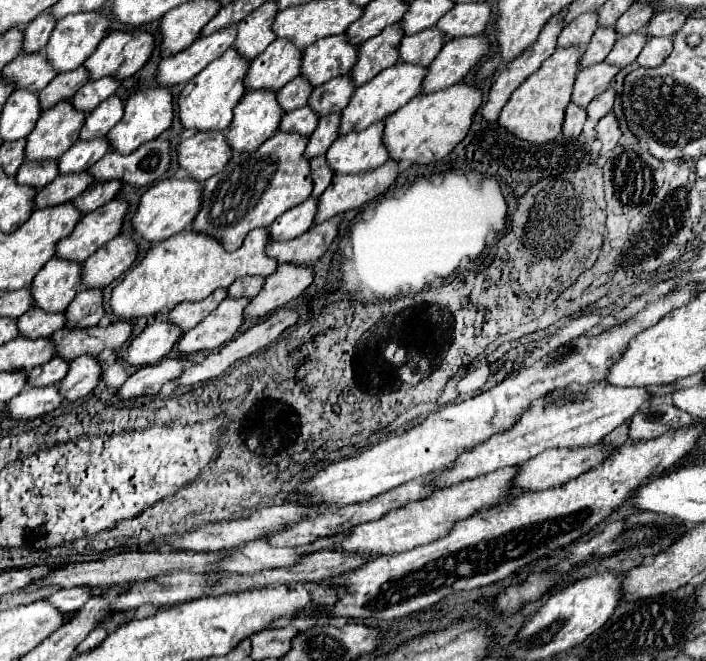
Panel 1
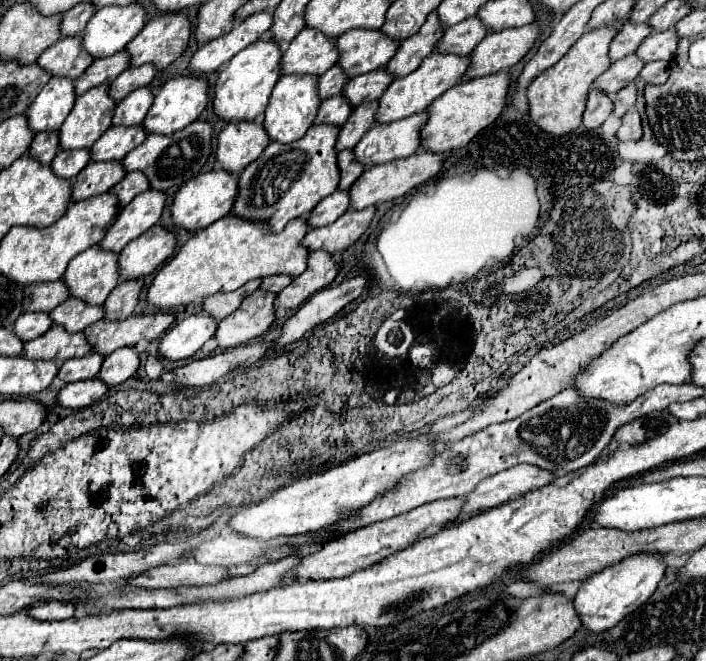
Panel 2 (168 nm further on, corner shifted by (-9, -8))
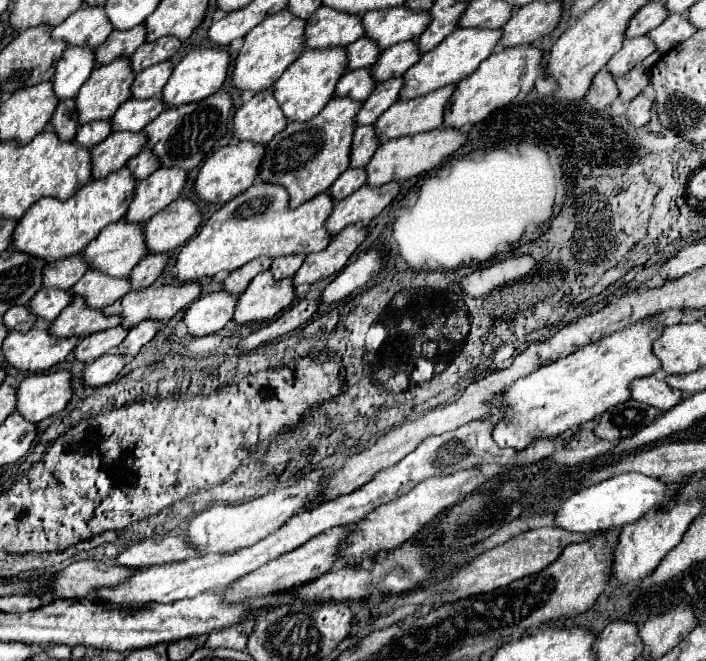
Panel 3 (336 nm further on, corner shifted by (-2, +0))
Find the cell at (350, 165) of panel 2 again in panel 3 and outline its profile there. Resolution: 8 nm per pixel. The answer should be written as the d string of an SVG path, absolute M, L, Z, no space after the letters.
M374 124L370 126L358 126L354 134L354 144L352 144L352 158L350 166L366 166L372 160L372 154L380 146L380 140L376 136Z

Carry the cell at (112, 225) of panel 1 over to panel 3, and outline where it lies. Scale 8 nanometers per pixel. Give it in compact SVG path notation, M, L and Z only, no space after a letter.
M158 168L152 176L138 182L136 196L124 218L128 222L148 222L182 194L186 178L188 172L182 168Z

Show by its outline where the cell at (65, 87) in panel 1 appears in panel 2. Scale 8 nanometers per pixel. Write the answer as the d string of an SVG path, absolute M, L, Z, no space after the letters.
M127 52L113 54L111 58L99 58L99 62L93 62L77 80L75 80L75 94L81 96L87 90L101 86L101 84L111 84L125 68L127 68Z

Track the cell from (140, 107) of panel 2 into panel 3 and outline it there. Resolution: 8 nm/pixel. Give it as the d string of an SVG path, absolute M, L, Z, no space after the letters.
M164 60L160 64L154 64L146 70L142 70L132 86L132 98L152 98L152 96L160 96L164 84L168 82L168 78L172 76L174 64L170 60Z

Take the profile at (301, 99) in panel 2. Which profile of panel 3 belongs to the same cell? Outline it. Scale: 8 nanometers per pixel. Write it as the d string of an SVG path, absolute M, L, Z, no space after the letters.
M346 46L306 50L274 84L274 98L290 122L306 122L314 118L334 96L338 80L348 70Z

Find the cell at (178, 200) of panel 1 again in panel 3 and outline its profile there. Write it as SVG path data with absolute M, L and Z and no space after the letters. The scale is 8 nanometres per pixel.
M234 142L234 144L214 150L204 160L200 174L196 178L194 190L196 190L198 200L210 202L210 204L226 204L228 200L232 200L238 194L242 194L244 190L248 190L254 184L254 180L258 178L264 152L266 152L266 144L254 144L254 142Z

